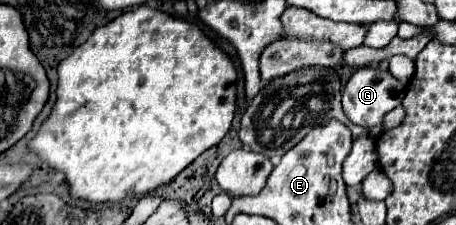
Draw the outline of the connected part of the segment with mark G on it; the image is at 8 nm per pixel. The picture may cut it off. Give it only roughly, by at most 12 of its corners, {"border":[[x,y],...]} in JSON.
{"border":[[365,66],[347,82],[343,110],[353,124],[379,130],[405,84]]}

